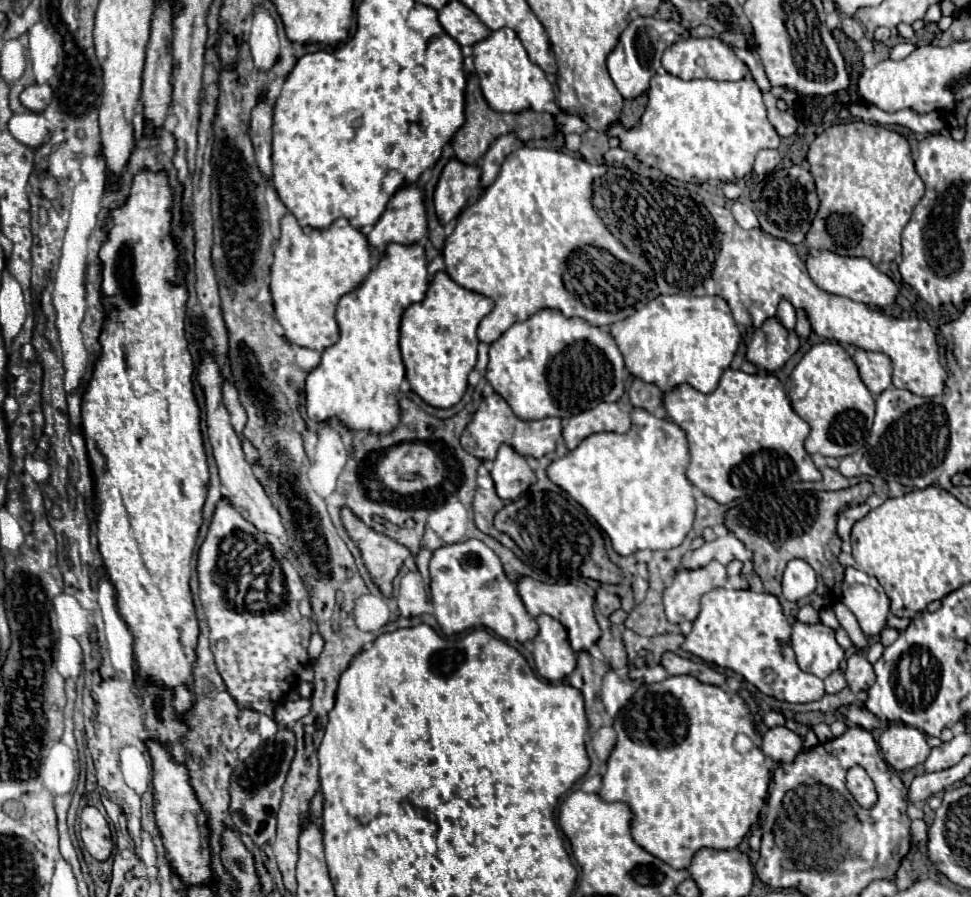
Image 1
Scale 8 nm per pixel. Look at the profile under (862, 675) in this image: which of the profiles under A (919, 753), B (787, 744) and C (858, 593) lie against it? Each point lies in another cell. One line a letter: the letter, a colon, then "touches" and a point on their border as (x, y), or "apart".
A: apart
B: apart
C: apart

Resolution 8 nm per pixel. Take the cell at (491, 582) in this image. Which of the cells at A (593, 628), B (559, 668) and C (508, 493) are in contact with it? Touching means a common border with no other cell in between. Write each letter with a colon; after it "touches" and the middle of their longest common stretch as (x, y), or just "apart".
A: touches (524, 604)
B: touches (538, 631)
C: apart

